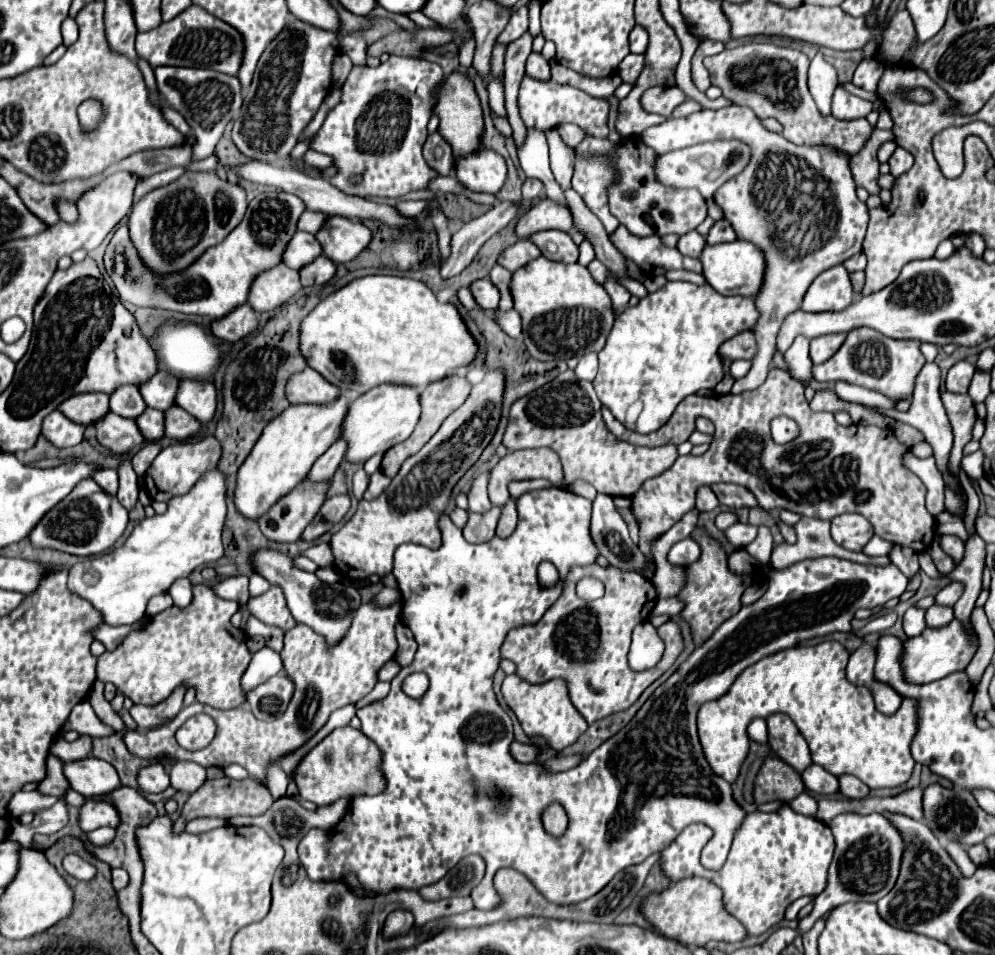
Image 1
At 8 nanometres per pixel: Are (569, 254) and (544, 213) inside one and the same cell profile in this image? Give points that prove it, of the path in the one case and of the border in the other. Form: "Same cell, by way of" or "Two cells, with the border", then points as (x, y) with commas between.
Two cells, with the border (529, 239), (529, 237), (532, 237), (533, 235), (536, 235), (537, 233), (540, 233), (544, 230), (554, 229), (568, 233)

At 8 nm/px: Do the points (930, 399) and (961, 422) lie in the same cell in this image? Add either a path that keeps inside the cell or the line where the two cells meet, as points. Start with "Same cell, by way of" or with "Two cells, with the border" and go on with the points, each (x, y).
Two cells, with the border (941, 393), (942, 404), (948, 415), (953, 432), (953, 448), (949, 455), (947, 471), (950, 476), (955, 477), (958, 481)

